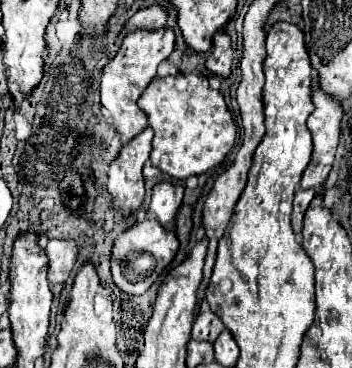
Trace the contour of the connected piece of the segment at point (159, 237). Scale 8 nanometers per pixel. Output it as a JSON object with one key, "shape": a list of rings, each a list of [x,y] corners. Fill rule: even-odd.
{"shape":[[[157,220],[137,222],[133,228],[125,230],[115,240],[113,254],[111,254],[111,274],[113,274],[115,286],[119,286],[123,292],[135,294],[135,296],[147,292],[149,286],[165,270],[165,266],[173,260],[177,248],[179,248],[179,240],[173,230],[163,228]]]}

